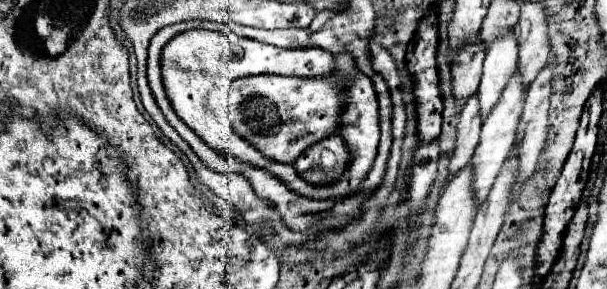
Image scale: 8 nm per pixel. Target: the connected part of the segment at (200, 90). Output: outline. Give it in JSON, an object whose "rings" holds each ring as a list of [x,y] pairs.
{"rings":[[[188,30],[174,36],[162,50],[162,82],[168,94],[168,100],[182,122],[192,128],[212,150],[252,164],[260,170],[270,172],[278,180],[282,180],[292,192],[312,198],[312,200],[328,200],[334,194],[334,188],[314,186],[304,182],[292,166],[278,166],[276,162],[268,162],[258,150],[252,150],[242,138],[238,138],[236,130],[232,130],[228,122],[227,91],[232,80],[250,74],[282,74],[282,76],[316,76],[324,74],[324,70],[332,70],[332,54],[322,48],[274,48],[250,38],[242,38],[236,34],[222,34],[210,30]]]}

